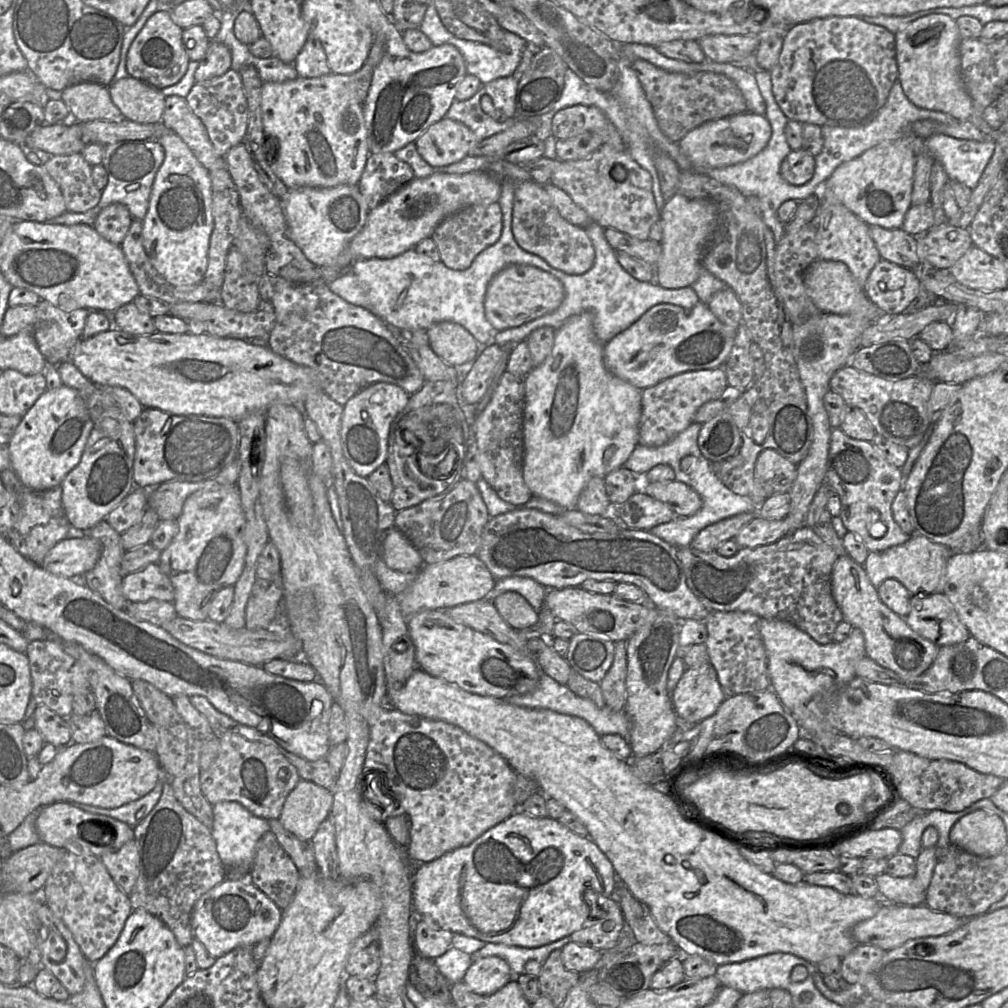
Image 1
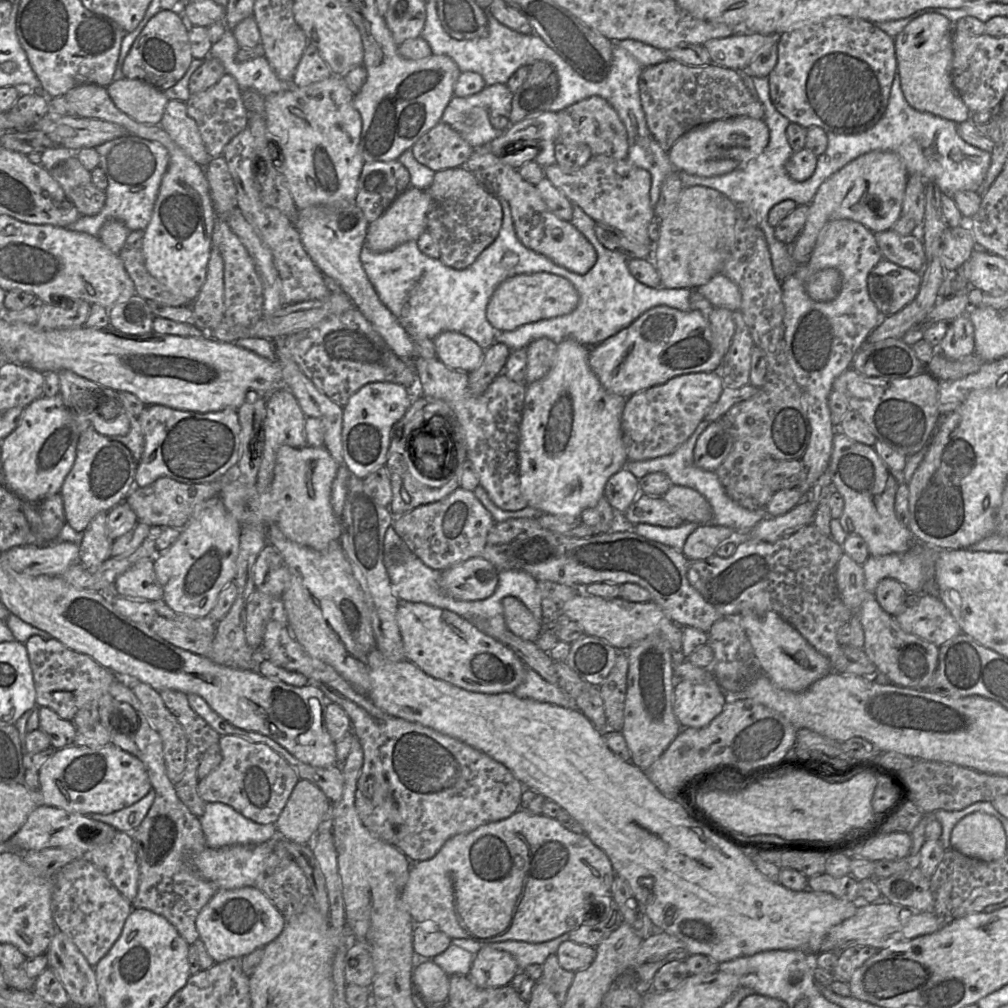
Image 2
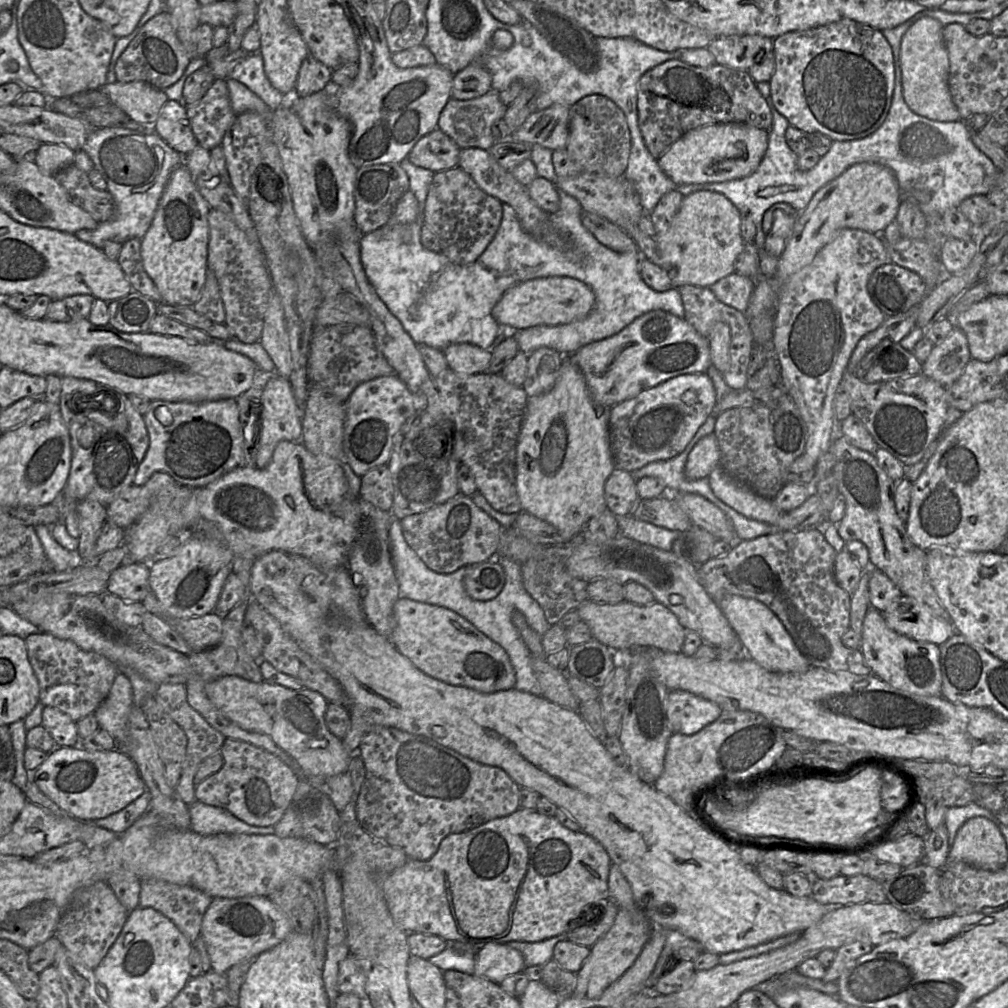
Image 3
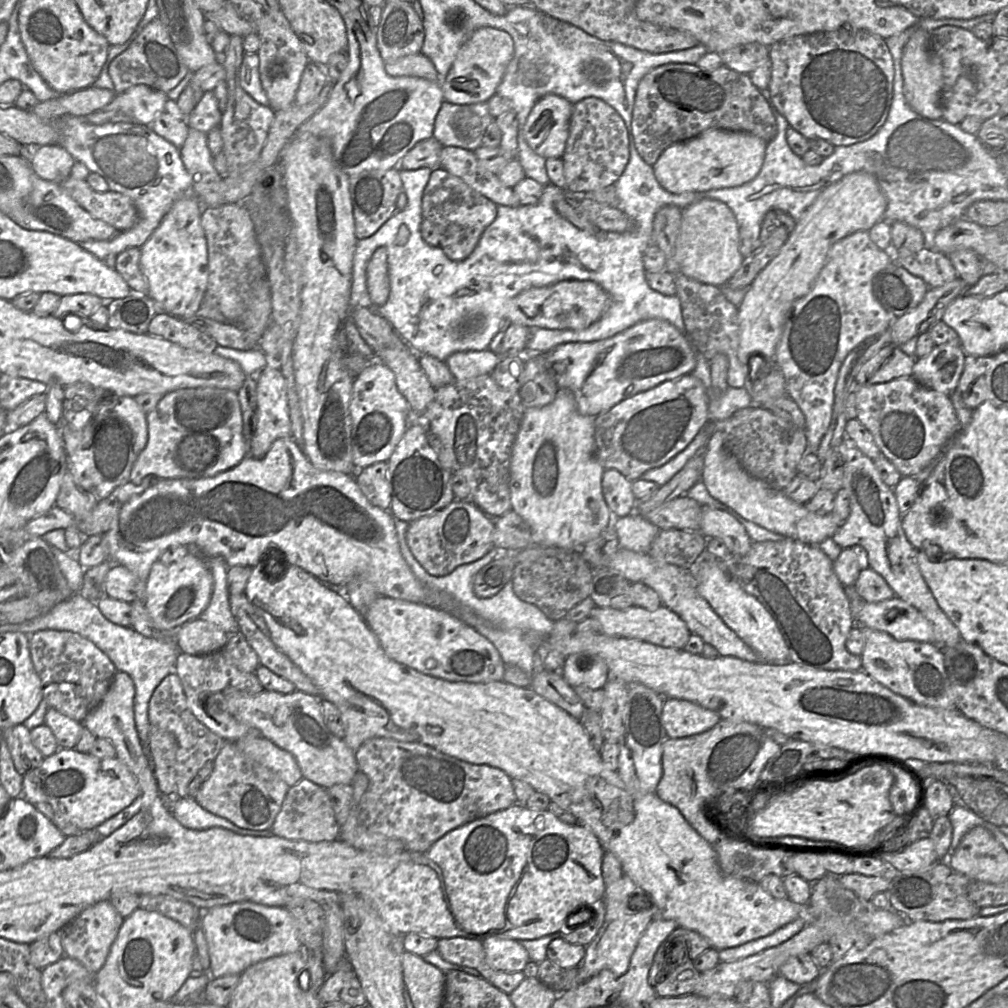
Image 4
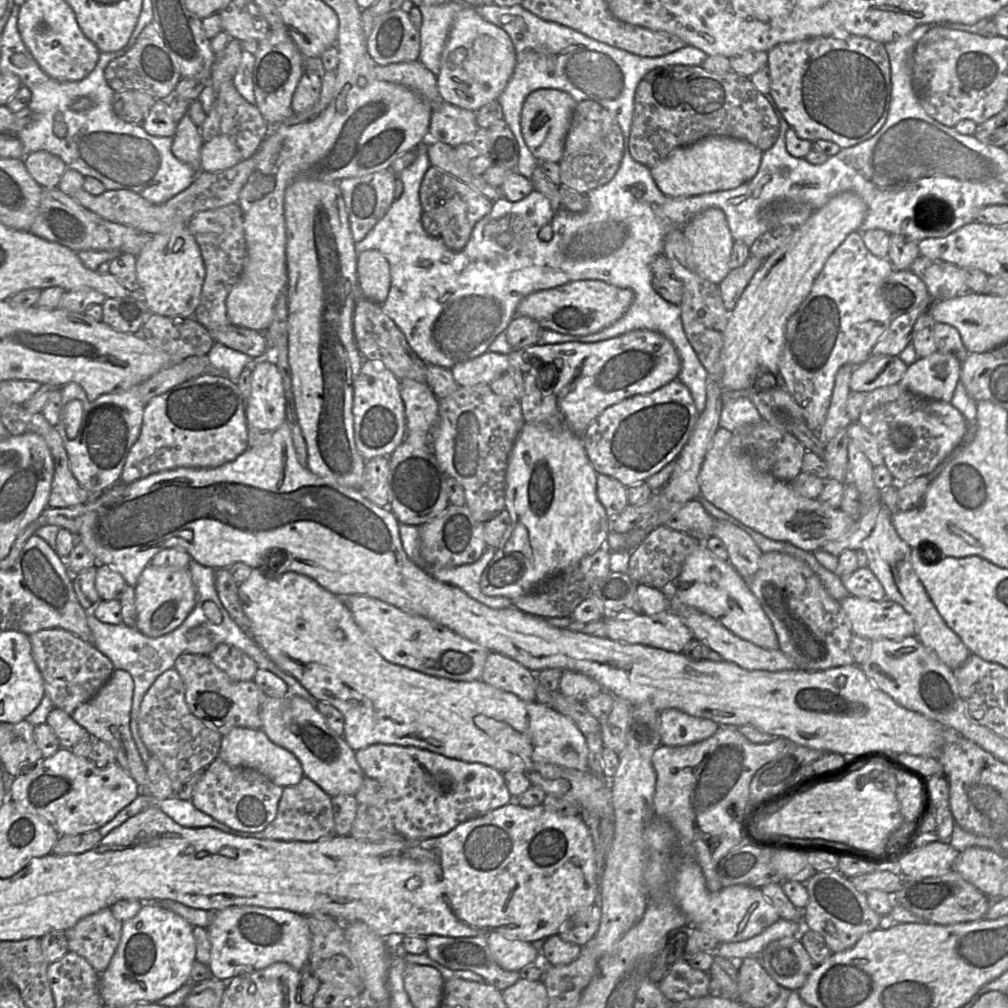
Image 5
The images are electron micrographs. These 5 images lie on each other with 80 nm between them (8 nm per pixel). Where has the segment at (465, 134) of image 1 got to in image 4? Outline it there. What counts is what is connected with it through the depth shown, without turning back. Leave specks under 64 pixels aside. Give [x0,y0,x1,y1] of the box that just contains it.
[398,136,443,170]

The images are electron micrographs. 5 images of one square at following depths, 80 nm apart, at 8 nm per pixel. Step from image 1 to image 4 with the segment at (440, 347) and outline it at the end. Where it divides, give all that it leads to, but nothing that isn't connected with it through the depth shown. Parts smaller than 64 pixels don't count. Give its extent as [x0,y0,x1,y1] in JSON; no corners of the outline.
[445,349,500,380]

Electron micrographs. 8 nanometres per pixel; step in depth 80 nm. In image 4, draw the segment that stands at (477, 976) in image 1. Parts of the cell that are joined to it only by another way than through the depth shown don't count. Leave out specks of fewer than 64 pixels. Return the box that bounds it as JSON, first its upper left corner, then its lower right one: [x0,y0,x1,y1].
[482,936,530,972]

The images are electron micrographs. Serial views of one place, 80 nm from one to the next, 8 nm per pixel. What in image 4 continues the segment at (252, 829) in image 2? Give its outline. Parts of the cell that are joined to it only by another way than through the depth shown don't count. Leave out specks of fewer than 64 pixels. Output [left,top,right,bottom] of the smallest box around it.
[167,797,271,837]

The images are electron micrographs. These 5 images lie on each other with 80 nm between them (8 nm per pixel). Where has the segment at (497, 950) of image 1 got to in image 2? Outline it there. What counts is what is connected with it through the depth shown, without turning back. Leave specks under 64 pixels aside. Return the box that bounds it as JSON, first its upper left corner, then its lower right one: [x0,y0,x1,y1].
[484,934,568,972]

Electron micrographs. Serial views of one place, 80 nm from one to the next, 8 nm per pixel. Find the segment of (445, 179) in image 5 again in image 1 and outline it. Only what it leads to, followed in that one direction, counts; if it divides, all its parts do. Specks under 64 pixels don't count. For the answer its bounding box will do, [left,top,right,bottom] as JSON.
[431,202,503,270]

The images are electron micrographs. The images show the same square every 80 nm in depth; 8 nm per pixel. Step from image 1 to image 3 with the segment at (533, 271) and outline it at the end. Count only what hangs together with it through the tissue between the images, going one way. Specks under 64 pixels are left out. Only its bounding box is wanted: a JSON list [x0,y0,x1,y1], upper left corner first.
[492,277,594,330]

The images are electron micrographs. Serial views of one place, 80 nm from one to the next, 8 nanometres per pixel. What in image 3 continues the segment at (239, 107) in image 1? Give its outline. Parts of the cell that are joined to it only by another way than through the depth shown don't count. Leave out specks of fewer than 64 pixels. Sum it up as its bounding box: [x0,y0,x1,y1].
[185,78,236,151]

